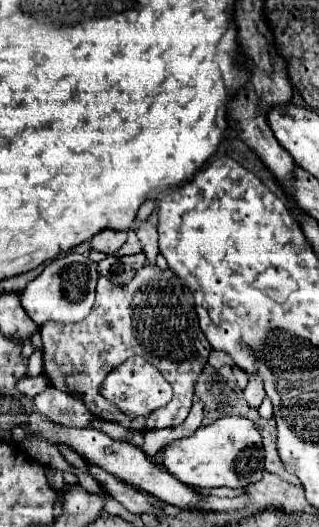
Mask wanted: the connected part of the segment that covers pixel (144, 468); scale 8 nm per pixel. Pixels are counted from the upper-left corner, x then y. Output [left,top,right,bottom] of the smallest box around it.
[28,414,202,508]

